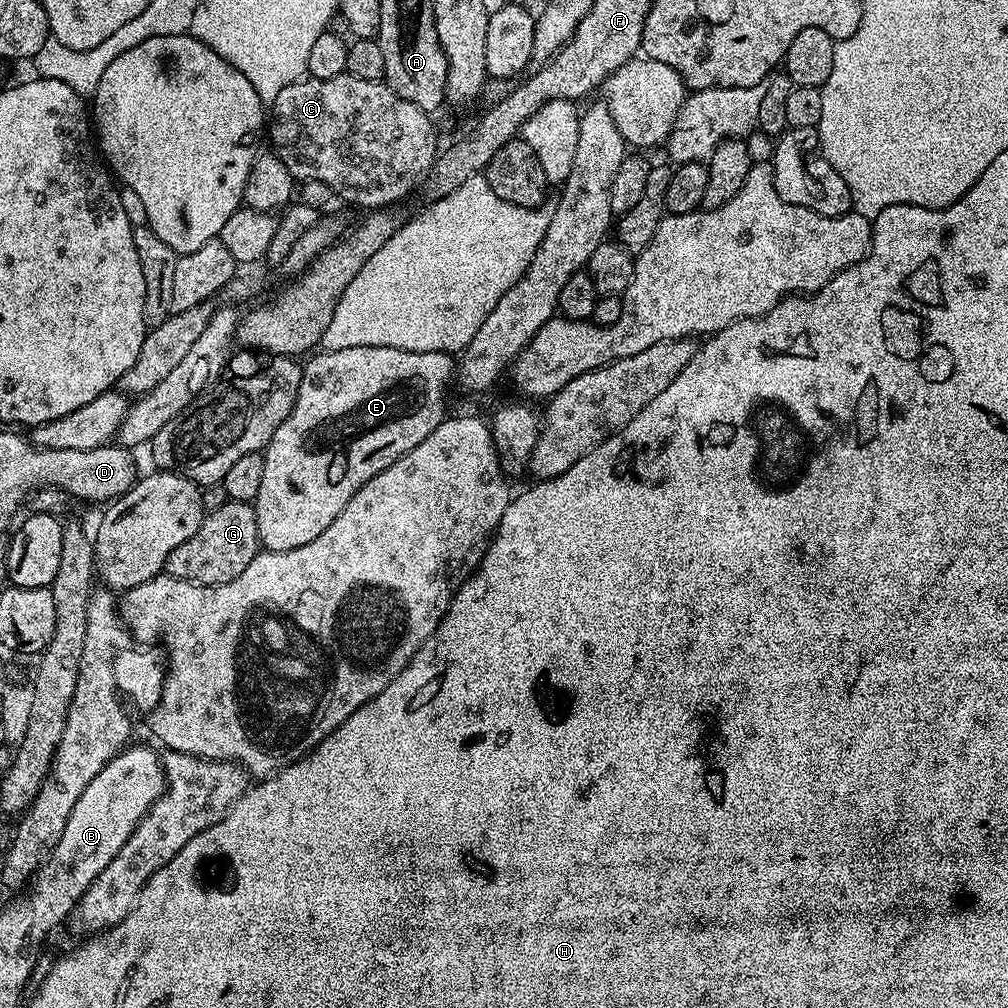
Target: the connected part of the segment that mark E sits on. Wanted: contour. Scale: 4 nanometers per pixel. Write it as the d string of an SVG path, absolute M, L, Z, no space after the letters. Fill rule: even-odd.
M350 346L346 350L333 352L320 350L308 359L305 359L302 364L304 373L298 386L298 398L294 402L294 410L290 410L286 422L282 422L282 426L274 430L274 438L263 451L262 487L258 490L254 507L258 518L261 545L270 552L294 550L298 546L306 546L306 542L314 542L314 538L318 538L318 534L322 534L322 530L326 530L326 526L330 526L330 522L334 522L334 518L338 518L338 514L346 510L346 502L350 502L350 498L354 498L354 494L358 494L358 490L366 486L366 482L370 482L374 474L382 474L386 466L398 462L402 454L414 450L414 446L418 446L422 438L430 438L430 434L438 430L438 426L450 412L447 400L448 379L451 381L454 376L454 360L447 352L411 352L390 346Z

